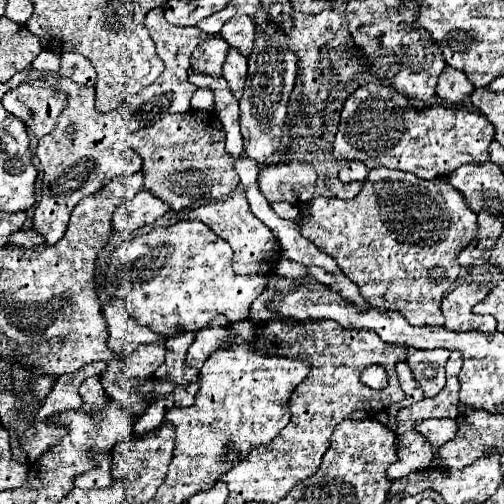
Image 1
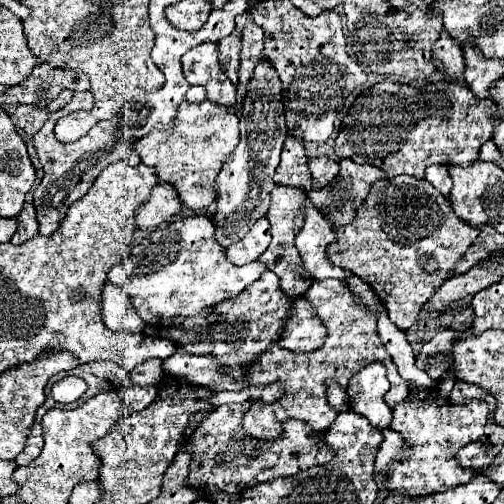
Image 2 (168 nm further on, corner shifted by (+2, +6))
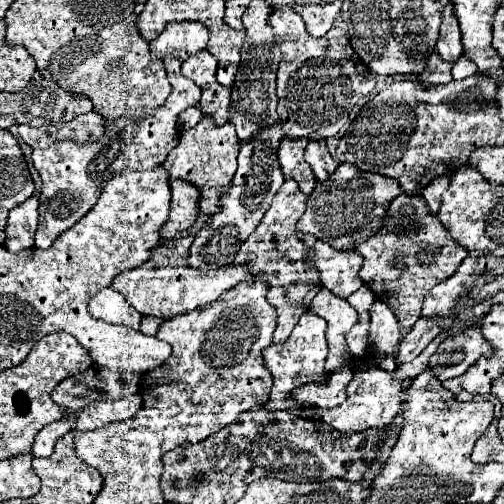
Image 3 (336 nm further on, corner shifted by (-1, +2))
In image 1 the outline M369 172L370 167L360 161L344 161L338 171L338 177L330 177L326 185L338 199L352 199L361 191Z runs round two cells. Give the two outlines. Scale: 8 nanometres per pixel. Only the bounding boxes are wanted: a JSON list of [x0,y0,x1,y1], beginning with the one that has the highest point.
[[338,161,370,183],[326,176,364,199]]

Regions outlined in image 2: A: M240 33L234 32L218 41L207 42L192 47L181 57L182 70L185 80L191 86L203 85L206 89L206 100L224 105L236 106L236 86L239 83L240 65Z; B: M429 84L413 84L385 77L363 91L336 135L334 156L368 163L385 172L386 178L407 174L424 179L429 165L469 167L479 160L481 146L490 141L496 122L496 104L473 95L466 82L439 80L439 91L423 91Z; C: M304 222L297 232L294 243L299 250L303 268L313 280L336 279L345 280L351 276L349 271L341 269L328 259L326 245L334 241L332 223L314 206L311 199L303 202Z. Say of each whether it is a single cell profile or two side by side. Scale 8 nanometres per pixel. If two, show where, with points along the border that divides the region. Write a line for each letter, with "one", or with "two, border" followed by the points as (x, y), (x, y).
A: two, border (218, 43), (218, 65), (235, 86)
B: one
C: one

